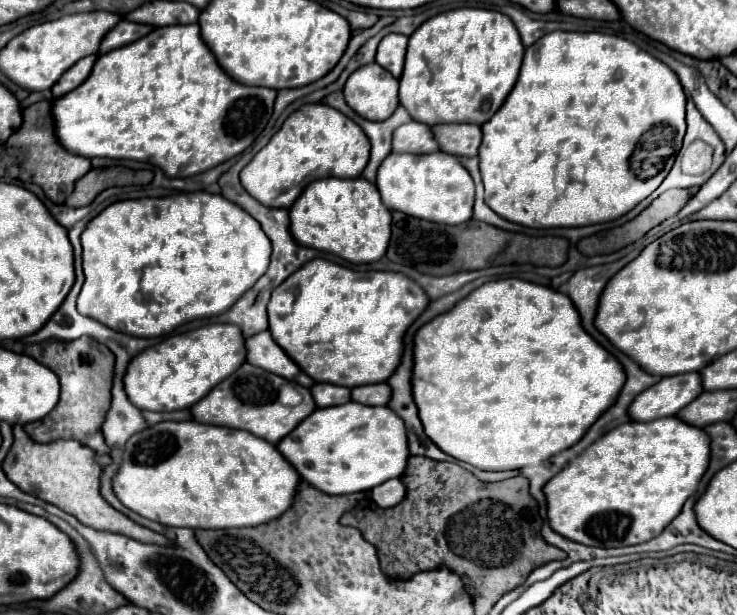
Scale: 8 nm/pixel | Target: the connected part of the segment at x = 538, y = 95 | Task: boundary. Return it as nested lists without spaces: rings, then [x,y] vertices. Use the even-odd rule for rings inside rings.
[[[549,32],[525,50],[523,66],[519,72],[519,80],[513,86],[511,94],[497,110],[497,114],[485,122],[483,126],[483,142],[479,148],[479,168],[485,184],[485,202],[491,210],[495,210],[501,218],[529,226],[529,228],[573,228],[573,226],[589,226],[615,220],[629,210],[633,210],[641,200],[645,200],[653,190],[669,174],[677,152],[681,150],[681,142],[685,136],[685,94],[675,76],[675,72],[653,58],[649,52],[637,48],[633,42],[609,36],[601,32]]]

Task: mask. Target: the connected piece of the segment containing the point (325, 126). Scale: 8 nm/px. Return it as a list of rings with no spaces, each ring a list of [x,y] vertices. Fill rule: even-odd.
[[[305,104],[293,112],[269,144],[241,170],[243,188],[263,206],[289,210],[307,184],[319,178],[359,178],[369,160],[369,138],[339,110],[325,104]]]

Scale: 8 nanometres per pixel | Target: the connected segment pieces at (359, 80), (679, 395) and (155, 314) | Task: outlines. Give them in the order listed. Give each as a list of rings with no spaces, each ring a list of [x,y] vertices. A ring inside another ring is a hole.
[[[373,62],[369,66],[357,68],[349,76],[343,88],[343,96],[349,108],[355,110],[361,118],[381,122],[387,120],[399,106],[397,88],[399,80]]]
[[[697,372],[661,378],[649,390],[635,396],[629,406],[629,418],[637,422],[649,422],[665,416],[675,416],[701,392],[701,378]]]
[[[203,190],[181,192],[181,194],[173,194],[173,196],[165,196],[165,198],[115,202],[115,204],[107,206],[99,216],[95,216],[87,224],[87,228],[81,234],[81,244],[83,244],[85,282],[77,296],[77,310],[89,318],[97,318],[101,324],[105,324],[113,330],[121,330],[129,336],[141,336],[141,338],[157,338],[157,336],[173,332],[177,326],[191,322],[195,318],[215,316],[215,314],[225,312],[229,306],[233,306],[233,302],[237,302],[237,298],[241,298],[241,294],[245,290],[249,290],[257,282],[257,278],[261,278],[261,274],[265,274],[265,270],[269,266],[269,256],[271,256],[271,242],[265,236],[265,232],[261,230],[261,226],[257,226],[255,218],[249,218],[249,214],[245,214],[245,210],[241,210],[241,206],[229,202],[221,194],[209,194]]]

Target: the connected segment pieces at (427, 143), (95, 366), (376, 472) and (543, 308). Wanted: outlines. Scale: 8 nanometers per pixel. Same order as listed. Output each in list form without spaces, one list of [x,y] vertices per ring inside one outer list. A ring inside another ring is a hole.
[[[407,122],[399,126],[393,134],[393,152],[429,154],[429,152],[439,152],[439,144],[435,142],[429,126],[421,122]]]
[[[81,336],[71,342],[45,340],[41,344],[29,344],[27,354],[59,376],[61,396],[53,412],[41,420],[25,424],[23,426],[25,432],[37,442],[73,438],[85,446],[91,446],[93,450],[97,450],[97,454],[107,454],[109,448],[101,434],[101,422],[105,418],[105,410],[109,408],[109,398],[111,398],[109,390],[111,390],[113,364],[115,364],[111,350],[89,336]]]
[[[359,402],[315,408],[313,414],[309,414],[291,434],[287,434],[277,444],[277,450],[299,472],[303,482],[333,496],[373,490],[391,478],[399,478],[405,470],[405,460],[409,458],[409,448],[405,446],[405,426],[401,426],[401,418],[389,414],[385,406],[363,406]]]
[[[501,278],[501,280],[485,282],[483,286],[467,294],[461,302],[457,302],[451,310],[423,324],[413,338],[411,386],[413,386],[413,400],[417,404],[425,434],[437,446],[441,446],[445,454],[461,462],[467,462],[471,466],[477,466],[479,470],[515,470],[529,464],[545,462],[551,456],[571,448],[583,438],[589,426],[609,408],[609,402],[617,398],[617,390],[621,390],[621,384],[625,384],[625,374],[621,374],[621,364],[603,346],[599,346],[589,334],[585,334],[585,330],[581,330],[581,322],[577,322],[577,310],[573,310],[573,304],[569,302],[569,298],[565,298],[565,294],[549,286],[539,286],[519,278]]]

